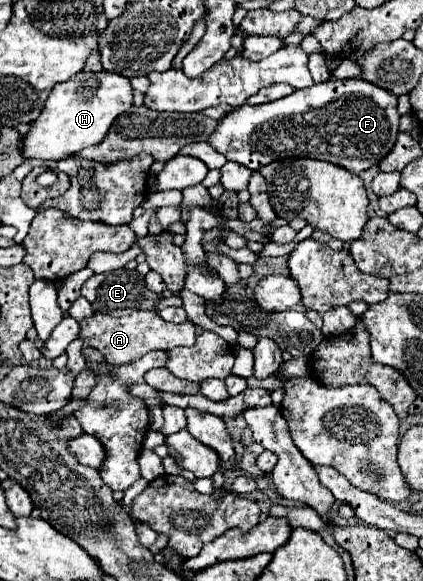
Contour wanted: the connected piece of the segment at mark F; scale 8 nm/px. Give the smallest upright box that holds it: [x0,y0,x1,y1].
[210,79,400,173]

